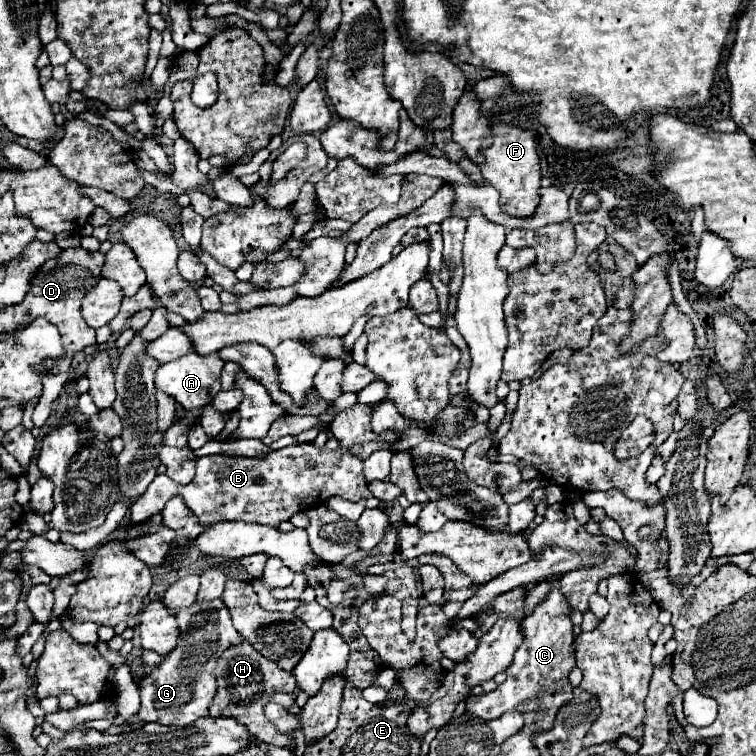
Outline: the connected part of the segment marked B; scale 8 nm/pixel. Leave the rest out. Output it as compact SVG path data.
M295 443L277 451L271 451L269 455L261 459L249 459L249 457L227 457L227 455L205 455L197 459L197 473L191 483L179 485L171 481L167 475L157 475L153 483L147 487L147 491L131 505L129 519L133 523L141 523L149 519L155 513L161 513L165 503L173 497L181 495L183 501L191 507L191 511L199 517L201 525L211 525L217 521L245 521L245 523L261 523L277 527L281 521L289 521L293 513L307 511L315 505L323 505L329 497L339 495L347 501L359 501L365 499L367 507L379 507L379 499L371 497L371 491L367 489L367 481L363 477L363 463L359 457L353 457L345 447L339 447L335 451L331 449L317 449L311 443Z

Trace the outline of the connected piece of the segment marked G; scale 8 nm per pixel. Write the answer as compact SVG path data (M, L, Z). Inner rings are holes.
M221 599L215 601L195 601L187 609L179 609L175 615L179 625L179 641L171 653L163 657L159 665L147 667L143 681L139 681L141 695L141 721L155 721L161 725L185 727L199 717L209 715L209 705L215 699L215 665L225 649L231 645L241 645L245 639L233 627L229 609Z

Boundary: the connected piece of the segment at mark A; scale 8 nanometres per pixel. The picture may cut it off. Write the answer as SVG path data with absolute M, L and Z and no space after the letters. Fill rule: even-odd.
M195 351L171 361L171 363L165 363L165 365L159 365L159 369L155 371L155 387L157 391L161 393L167 393L171 395L177 403L181 403L183 409L197 409L197 407L205 407L207 403L211 403L211 399L219 393L221 389L221 381L219 381L219 375L221 375L221 369L223 369L223 361L217 353L211 353L211 355L199 355Z

